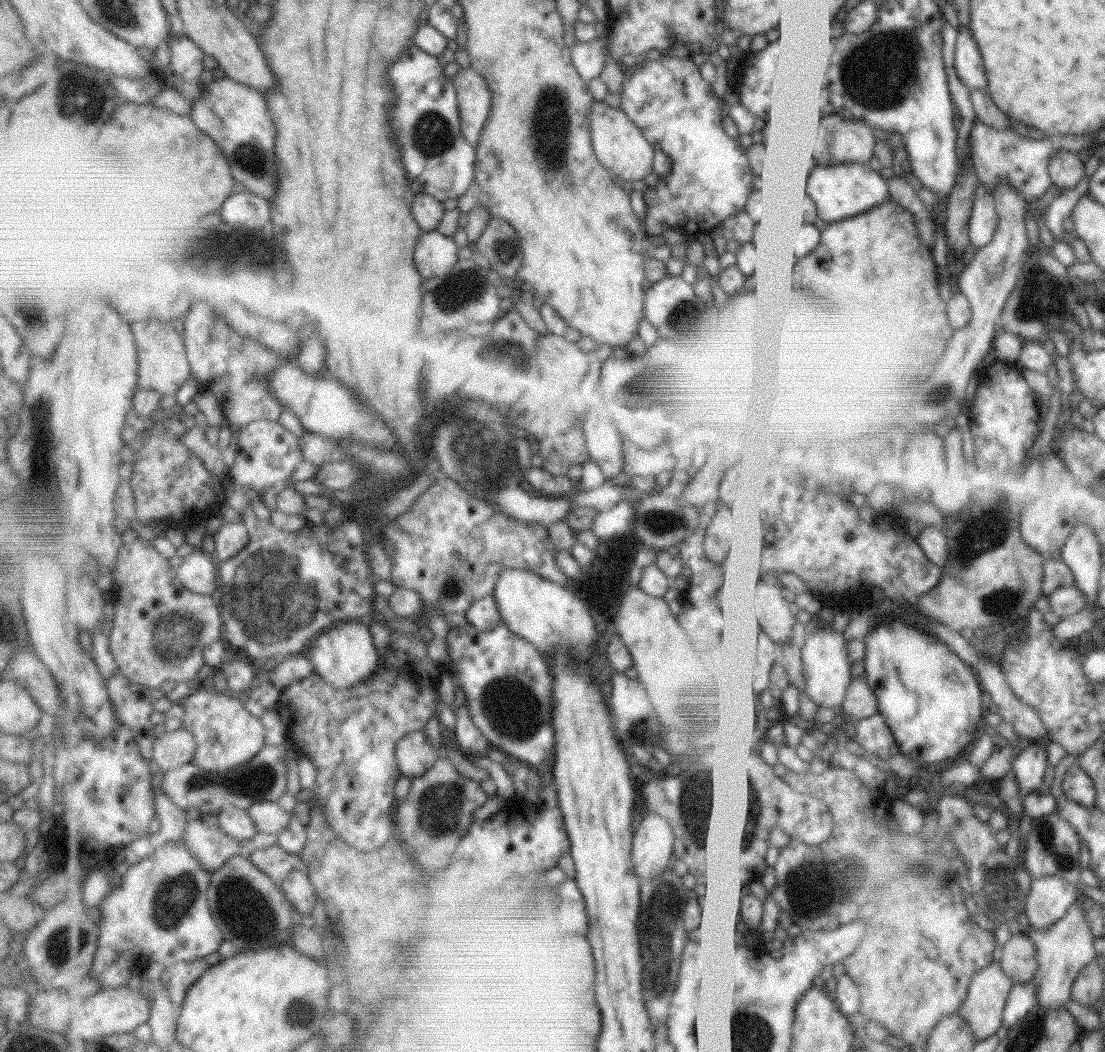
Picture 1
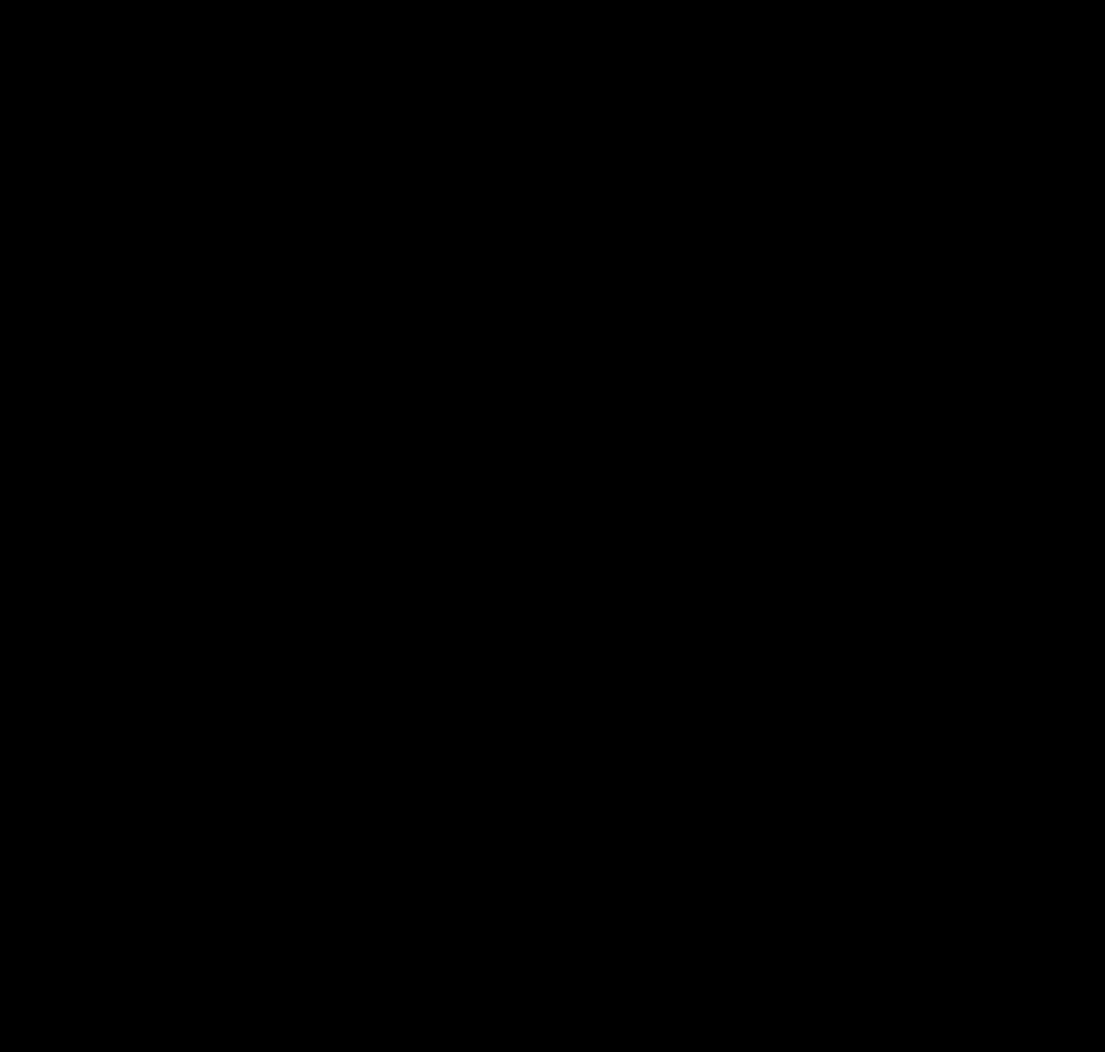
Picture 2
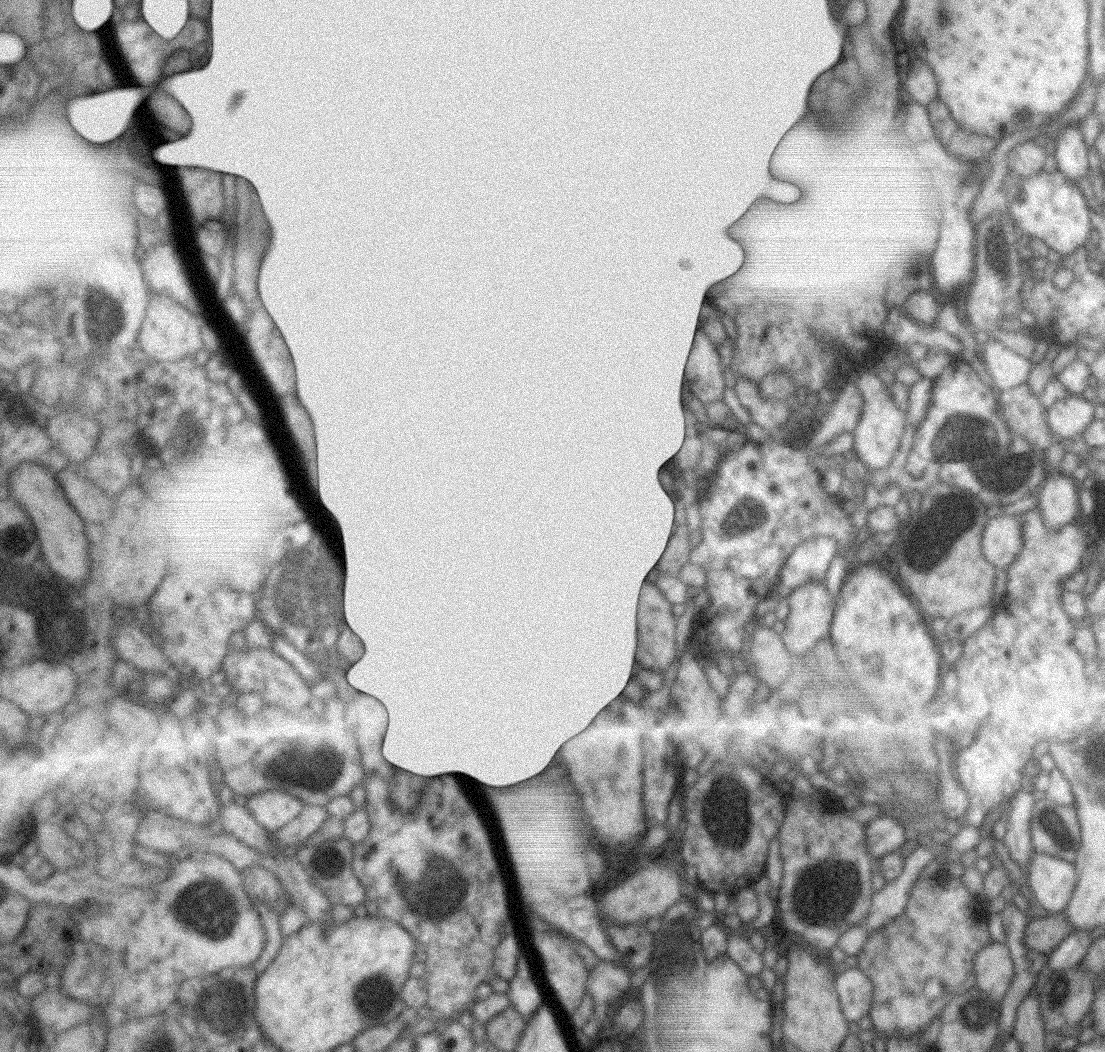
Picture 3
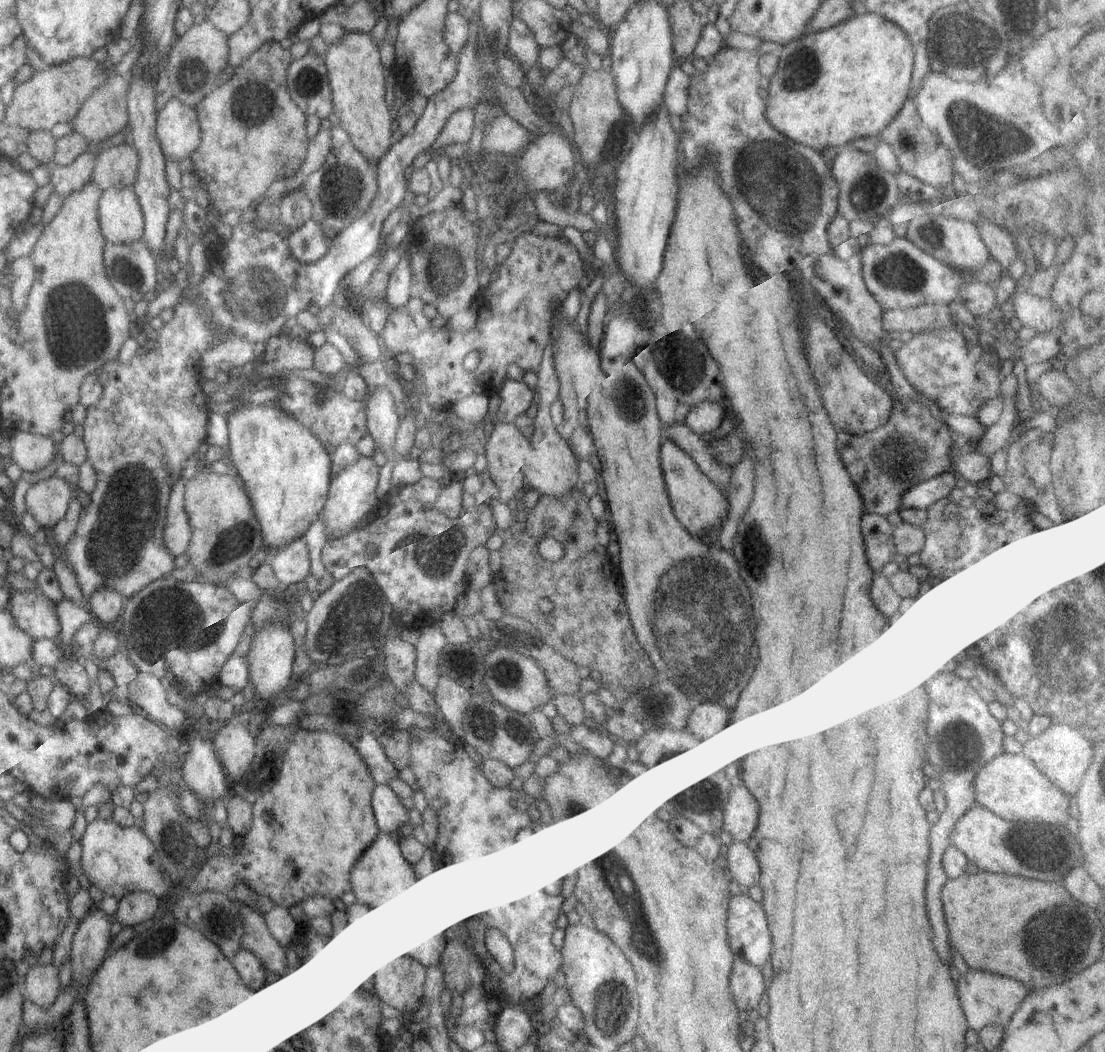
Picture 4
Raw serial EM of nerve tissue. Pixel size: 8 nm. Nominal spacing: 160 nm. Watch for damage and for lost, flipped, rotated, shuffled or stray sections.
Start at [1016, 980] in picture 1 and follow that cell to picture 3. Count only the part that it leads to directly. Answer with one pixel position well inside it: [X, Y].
[1044, 935]

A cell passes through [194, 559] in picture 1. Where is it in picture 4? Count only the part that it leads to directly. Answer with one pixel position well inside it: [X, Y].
[974, 467]

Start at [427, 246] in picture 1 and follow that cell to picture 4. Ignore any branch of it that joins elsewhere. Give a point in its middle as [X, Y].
[738, 820]

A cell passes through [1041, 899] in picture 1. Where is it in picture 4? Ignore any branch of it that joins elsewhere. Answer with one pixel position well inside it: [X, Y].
[121, 218]

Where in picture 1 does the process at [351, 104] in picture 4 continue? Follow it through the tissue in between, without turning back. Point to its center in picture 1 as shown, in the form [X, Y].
[824, 1038]

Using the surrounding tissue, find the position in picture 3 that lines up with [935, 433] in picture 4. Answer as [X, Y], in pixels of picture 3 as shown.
[287, 613]

